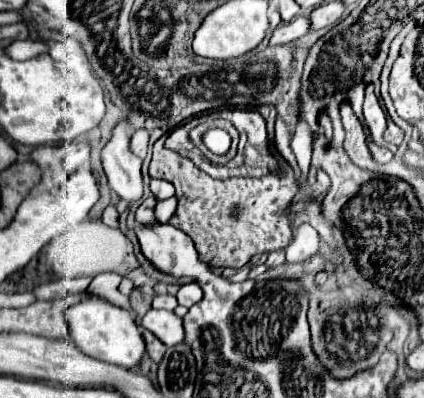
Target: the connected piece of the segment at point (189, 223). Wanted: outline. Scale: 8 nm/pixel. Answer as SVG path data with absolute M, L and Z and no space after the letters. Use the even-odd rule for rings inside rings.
M160 137L152 147L154 157L150 161L150 177L166 179L176 187L178 209L170 219L170 225L192 237L200 261L210 267L240 269L256 253L278 251L290 243L292 233L284 221L296 193L296 181L290 181L290 175L268 173L260 179L244 177L244 183L240 183L240 177L216 181L200 171L188 157L166 149L164 139L166 137ZM224 189L232 189L232 197L216 197L210 207L210 193L224 193Z

